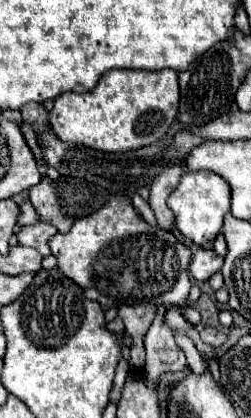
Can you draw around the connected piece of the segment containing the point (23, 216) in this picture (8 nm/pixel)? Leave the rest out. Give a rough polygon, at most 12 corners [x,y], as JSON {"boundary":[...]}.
{"boundary":[[24,196],[19,205],[21,226],[34,225],[41,220],[31,206],[29,197]]}

